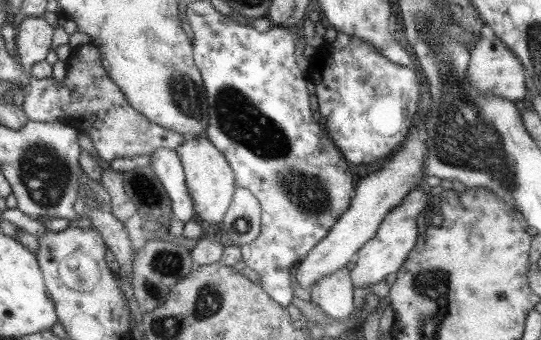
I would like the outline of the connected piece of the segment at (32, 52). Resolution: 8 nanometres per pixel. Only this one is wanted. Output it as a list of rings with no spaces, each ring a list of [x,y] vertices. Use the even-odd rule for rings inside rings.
[[[44,16],[27,17],[17,33],[18,59],[26,72],[32,75],[34,65],[46,60],[52,46],[54,27],[48,24]]]

